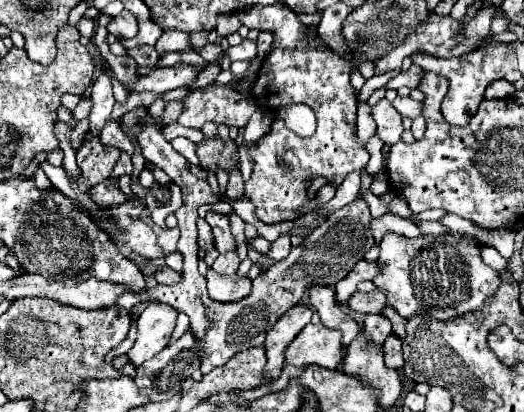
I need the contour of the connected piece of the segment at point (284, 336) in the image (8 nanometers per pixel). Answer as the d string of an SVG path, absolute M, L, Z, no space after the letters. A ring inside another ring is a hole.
M295 305L267 333L267 337L265 337L267 365L263 369L265 383L271 383L271 381L275 381L281 375L283 363L285 363L283 351L293 341L293 337L311 321L311 315L313 315L311 307L307 307L307 305Z

